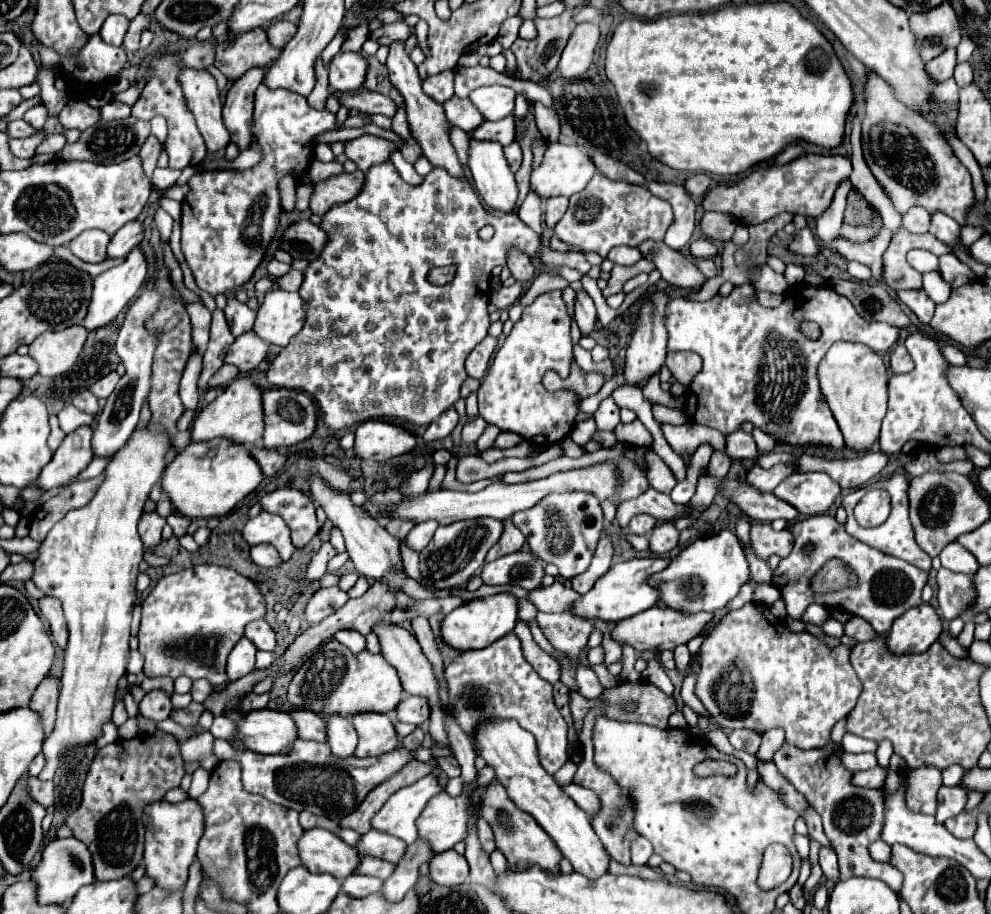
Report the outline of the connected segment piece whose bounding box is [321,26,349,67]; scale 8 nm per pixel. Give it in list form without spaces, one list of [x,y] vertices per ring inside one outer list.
[[[340,26],[339,30],[337,31],[335,37],[332,41],[327,45],[327,47],[322,51],[321,58],[323,59],[323,63],[325,63],[325,67],[327,67],[333,59],[333,57],[340,52],[341,46],[346,38],[348,33],[347,27]]]

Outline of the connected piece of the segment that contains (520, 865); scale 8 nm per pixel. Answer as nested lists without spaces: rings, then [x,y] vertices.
[[[493,781],[487,787],[483,787],[481,793],[483,793],[483,803],[481,803],[483,815],[481,817],[491,825],[493,833],[495,833],[495,845],[505,855],[509,869],[519,871],[519,869],[527,869],[531,865],[539,865],[543,871],[547,871],[551,875],[559,875],[559,871],[561,871],[559,849],[553,845],[551,837],[537,825],[537,821],[531,815],[527,815],[515,807],[515,803],[507,797],[505,787],[501,783]]]

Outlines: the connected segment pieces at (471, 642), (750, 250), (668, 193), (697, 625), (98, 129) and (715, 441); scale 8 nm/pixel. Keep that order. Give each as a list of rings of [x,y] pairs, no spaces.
[[[497,593],[491,597],[483,597],[483,599],[473,599],[473,601],[463,603],[461,607],[451,611],[443,619],[441,635],[451,647],[461,649],[461,651],[487,647],[493,641],[497,641],[499,637],[513,631],[513,627],[517,623],[517,611],[519,611],[519,603],[517,603],[517,597],[511,593]]]
[[[781,213],[761,225],[749,227],[749,243],[735,245],[733,241],[727,241],[723,245],[721,255],[721,281],[731,281],[733,285],[743,285],[751,281],[751,273],[755,269],[755,263],[765,263],[767,257],[767,243],[769,239],[783,229],[789,221],[793,221],[791,213]]]
[[[649,183],[649,191],[671,203],[673,213],[675,213],[675,221],[666,232],[664,242],[677,251],[687,245],[693,235],[696,227],[695,201],[689,197],[689,193],[685,191],[685,187],[675,185],[675,183]]]
[[[651,607],[643,613],[637,613],[635,617],[623,619],[617,623],[617,627],[611,631],[611,637],[617,643],[629,643],[637,651],[643,649],[675,649],[681,643],[689,643],[693,637],[697,637],[707,623],[713,621],[713,613],[683,613],[679,609],[667,609],[667,607]]]
[[[129,117],[129,119],[123,119],[123,121],[111,121],[111,123],[101,121],[101,123],[93,125],[91,129],[85,129],[75,143],[67,143],[61,149],[59,159],[119,163],[119,161],[125,161],[129,157],[135,157],[147,137],[149,137],[149,123],[147,121],[141,121],[141,119],[135,119],[135,117]]]
[[[687,421],[683,425],[661,425],[667,441],[673,445],[673,451],[683,457],[683,453],[695,453],[699,445],[711,445],[713,449],[726,454],[725,435],[717,429]]]

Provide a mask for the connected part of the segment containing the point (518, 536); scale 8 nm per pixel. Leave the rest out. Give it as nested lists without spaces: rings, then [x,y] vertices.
[[[507,519],[507,521],[505,521],[505,531],[503,531],[503,535],[501,535],[501,539],[499,539],[499,545],[495,545],[495,547],[487,553],[485,563],[491,563],[491,561],[495,561],[497,557],[503,557],[503,555],[507,555],[507,553],[517,553],[517,551],[521,551],[523,543],[525,543],[523,533]]]

